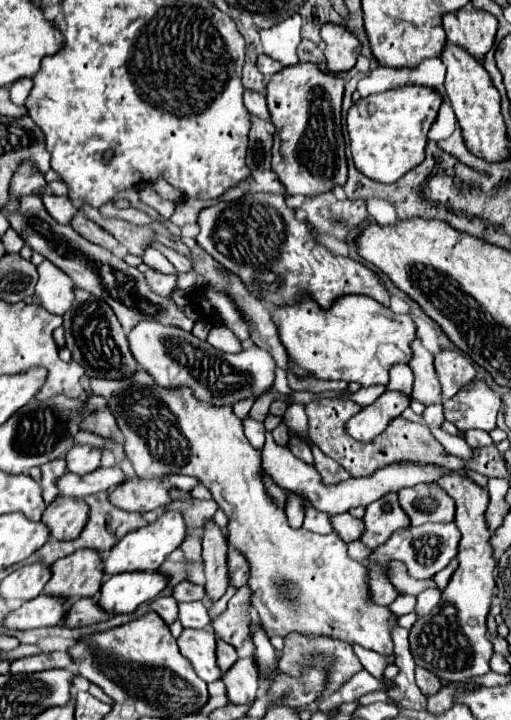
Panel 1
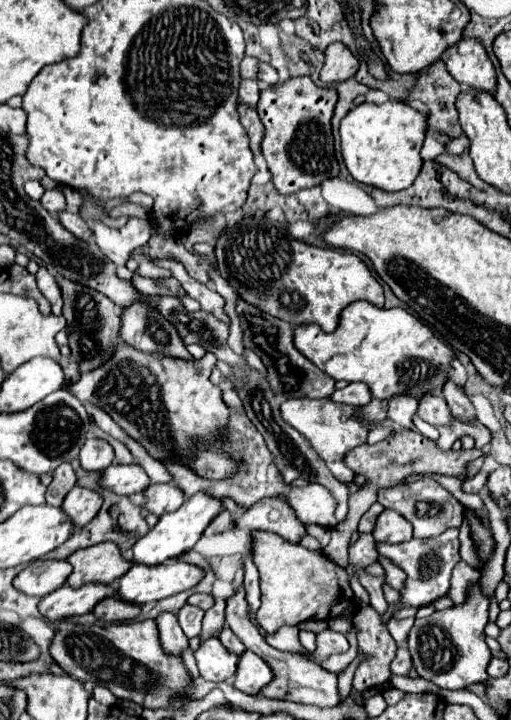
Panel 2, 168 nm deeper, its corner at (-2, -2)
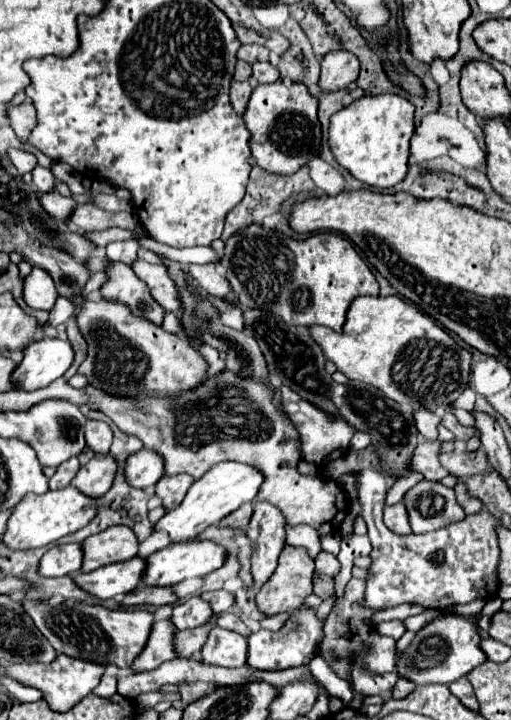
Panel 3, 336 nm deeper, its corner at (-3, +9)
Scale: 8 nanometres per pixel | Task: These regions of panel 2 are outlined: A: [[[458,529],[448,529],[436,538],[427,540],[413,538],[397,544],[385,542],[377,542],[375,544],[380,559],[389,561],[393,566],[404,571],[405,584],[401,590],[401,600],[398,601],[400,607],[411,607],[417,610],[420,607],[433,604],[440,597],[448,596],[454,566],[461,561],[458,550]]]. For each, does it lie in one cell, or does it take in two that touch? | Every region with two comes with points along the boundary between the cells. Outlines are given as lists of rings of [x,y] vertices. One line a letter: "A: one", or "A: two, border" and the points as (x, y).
A: one

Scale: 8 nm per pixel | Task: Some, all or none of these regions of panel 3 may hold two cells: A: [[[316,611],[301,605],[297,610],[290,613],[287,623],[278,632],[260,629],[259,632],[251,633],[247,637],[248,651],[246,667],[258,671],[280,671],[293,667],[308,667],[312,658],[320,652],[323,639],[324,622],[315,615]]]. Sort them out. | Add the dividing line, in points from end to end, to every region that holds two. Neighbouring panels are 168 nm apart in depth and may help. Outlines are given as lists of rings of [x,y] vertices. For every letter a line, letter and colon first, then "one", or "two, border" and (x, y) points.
A: one

